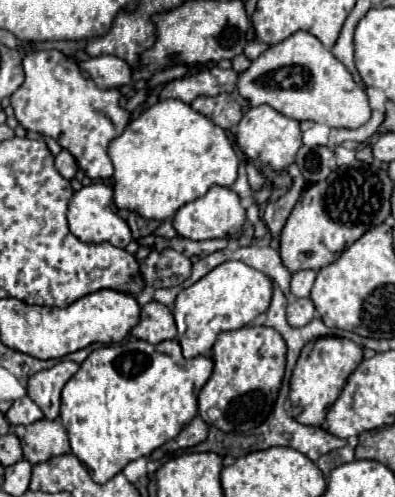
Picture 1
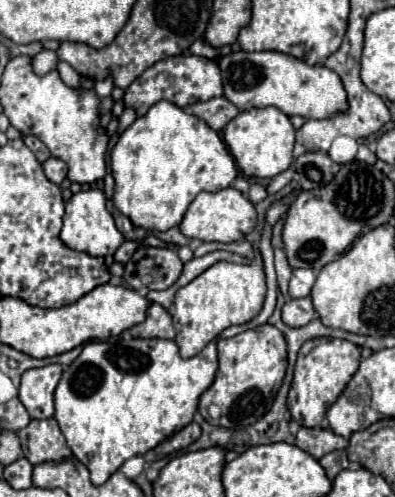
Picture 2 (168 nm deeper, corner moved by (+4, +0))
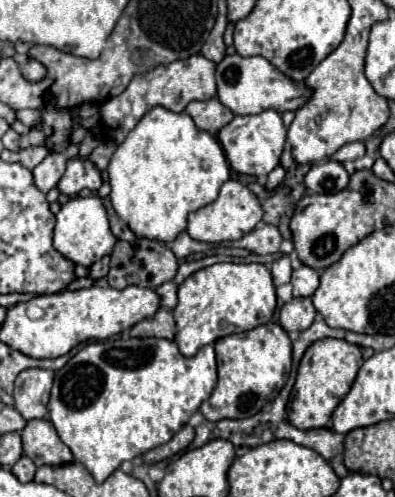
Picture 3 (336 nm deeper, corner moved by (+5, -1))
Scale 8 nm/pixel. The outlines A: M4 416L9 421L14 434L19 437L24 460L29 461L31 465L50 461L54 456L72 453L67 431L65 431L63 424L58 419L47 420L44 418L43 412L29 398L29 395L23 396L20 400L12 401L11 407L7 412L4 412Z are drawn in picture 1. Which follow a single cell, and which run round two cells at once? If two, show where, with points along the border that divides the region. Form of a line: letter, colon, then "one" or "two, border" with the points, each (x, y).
A: two, border (43, 417), (26, 425), (20, 424), (12, 428)

